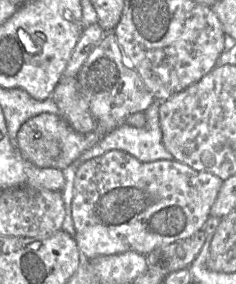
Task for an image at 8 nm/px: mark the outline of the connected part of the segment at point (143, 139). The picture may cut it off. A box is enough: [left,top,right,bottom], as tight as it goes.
[61,100,174,238]

